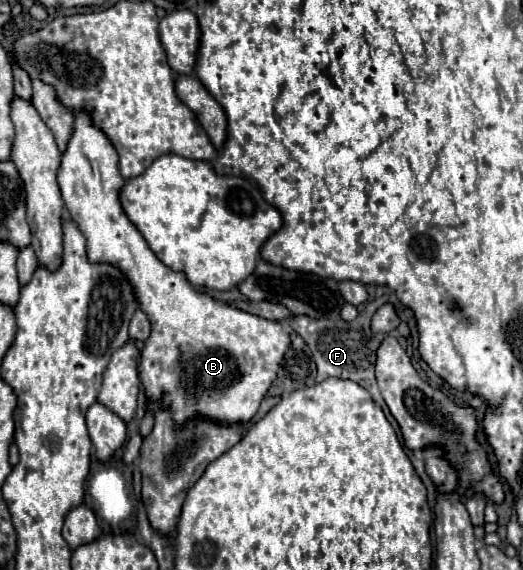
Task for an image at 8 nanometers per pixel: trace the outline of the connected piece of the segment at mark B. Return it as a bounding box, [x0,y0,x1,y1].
[57,111,291,425]

